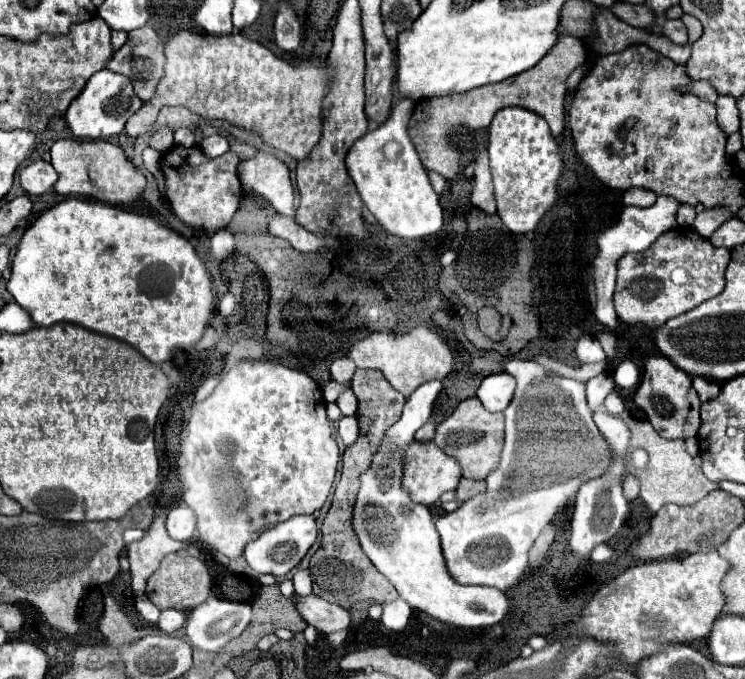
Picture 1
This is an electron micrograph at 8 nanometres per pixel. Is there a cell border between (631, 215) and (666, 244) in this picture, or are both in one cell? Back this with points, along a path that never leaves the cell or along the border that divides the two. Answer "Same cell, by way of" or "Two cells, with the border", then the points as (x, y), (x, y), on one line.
Two cells, with the border (614, 304), (618, 260), (627, 253), (644, 253), (644, 250), (647, 250), (656, 241), (656, 238), (679, 227)

